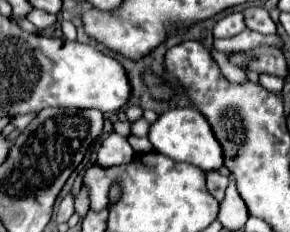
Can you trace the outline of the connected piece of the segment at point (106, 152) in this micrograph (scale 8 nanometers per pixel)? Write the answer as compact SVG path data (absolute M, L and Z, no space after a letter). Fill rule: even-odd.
M110 134L98 150L100 166L120 166L120 164L132 162L132 158L134 158L132 146L126 142L126 138L122 138L118 134Z

